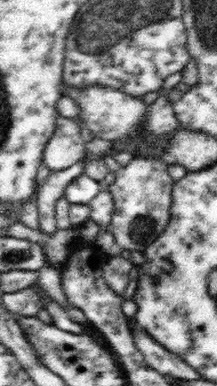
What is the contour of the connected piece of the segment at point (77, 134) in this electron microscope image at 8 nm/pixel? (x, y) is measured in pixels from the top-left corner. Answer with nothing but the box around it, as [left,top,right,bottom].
[43,115,87,172]

